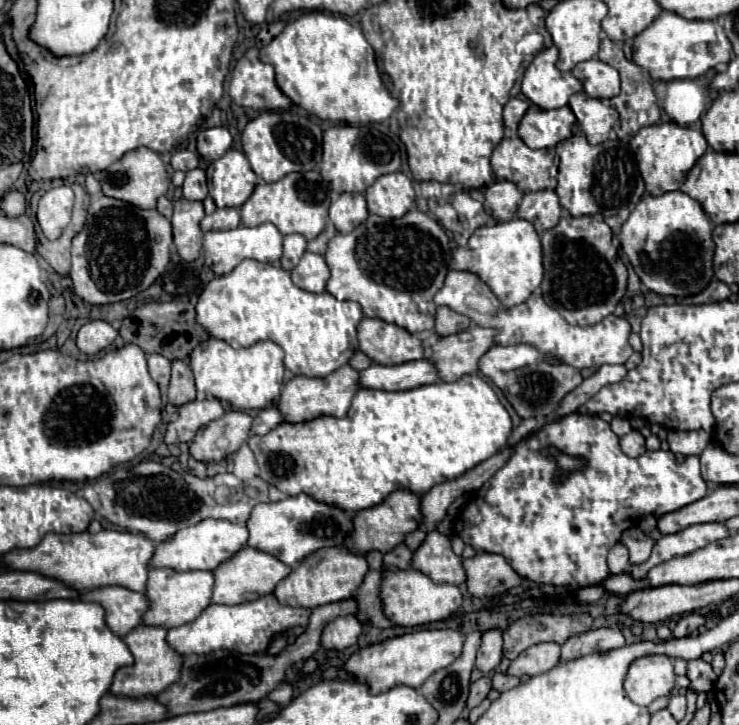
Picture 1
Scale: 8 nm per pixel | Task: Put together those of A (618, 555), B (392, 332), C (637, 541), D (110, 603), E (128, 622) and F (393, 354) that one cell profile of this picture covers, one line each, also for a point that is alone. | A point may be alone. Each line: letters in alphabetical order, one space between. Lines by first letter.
A
B F
C
D E

